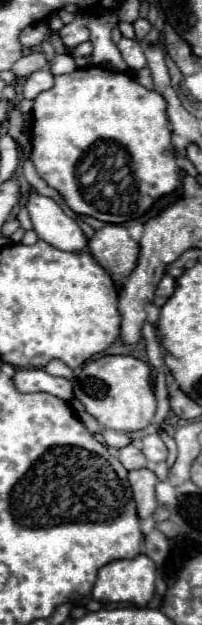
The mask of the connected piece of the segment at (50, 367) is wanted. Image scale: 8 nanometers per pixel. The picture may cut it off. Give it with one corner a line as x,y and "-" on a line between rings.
54,359
54,361
50,361
46,367
44,367
44,371
46,373
50,373
50,375
54,375
54,377
64,377
64,379
74,379
74,371
68,367
68,365
64,365
62,361
58,361
58,359

